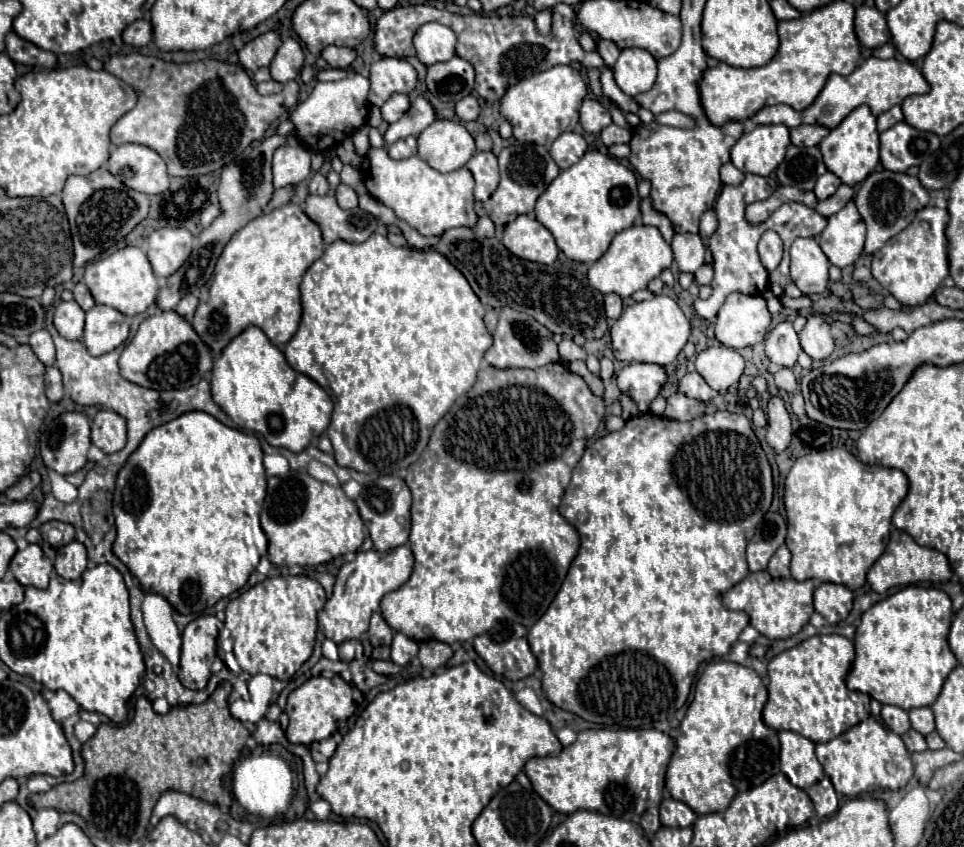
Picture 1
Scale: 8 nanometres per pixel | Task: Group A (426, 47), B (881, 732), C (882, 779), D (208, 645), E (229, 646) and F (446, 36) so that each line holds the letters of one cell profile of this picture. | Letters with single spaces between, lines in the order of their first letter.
A F
B C
D
E

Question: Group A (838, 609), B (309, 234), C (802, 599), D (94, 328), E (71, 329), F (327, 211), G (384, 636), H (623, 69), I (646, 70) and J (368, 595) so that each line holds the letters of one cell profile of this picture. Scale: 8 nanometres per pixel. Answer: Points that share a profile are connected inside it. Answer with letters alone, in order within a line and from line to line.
A
B
C
D
E
F
G
H I
J

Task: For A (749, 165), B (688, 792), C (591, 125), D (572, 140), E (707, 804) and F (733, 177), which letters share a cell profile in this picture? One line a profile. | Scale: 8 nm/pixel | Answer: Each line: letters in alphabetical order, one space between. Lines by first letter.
A
B E
C
D
F

